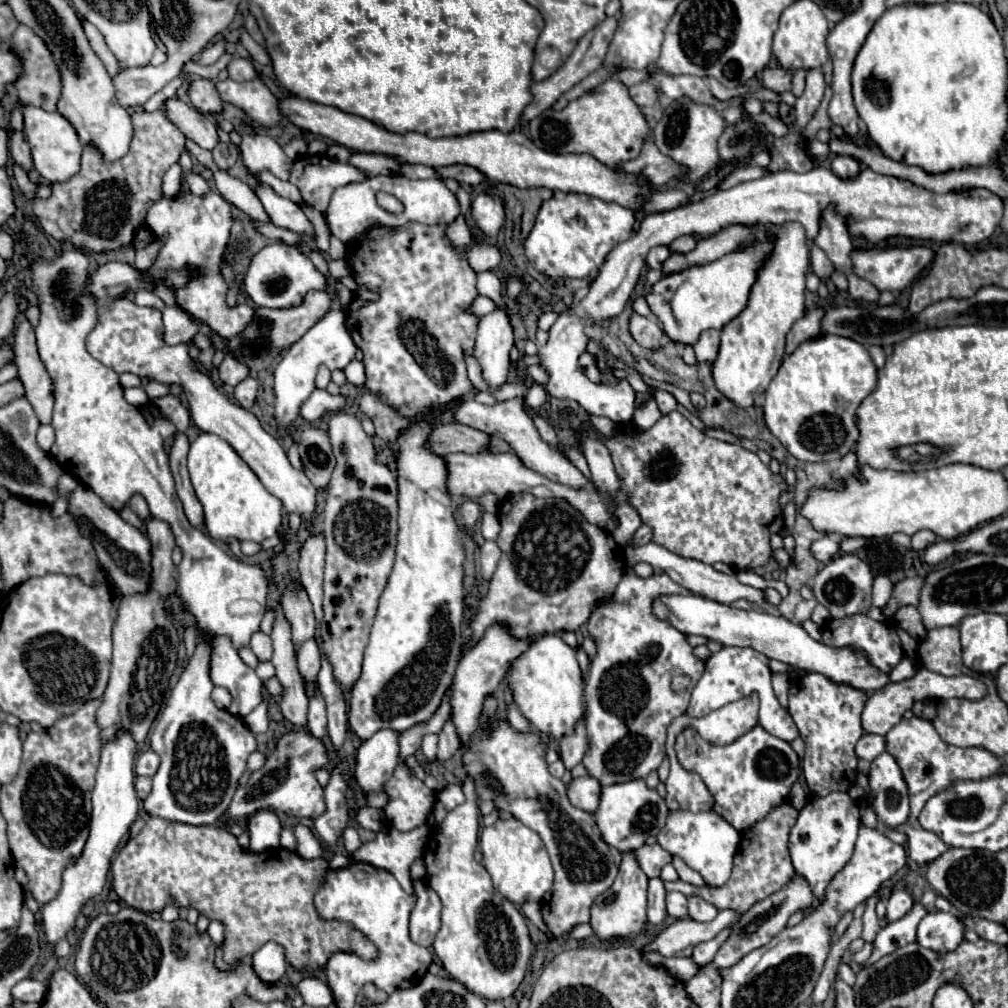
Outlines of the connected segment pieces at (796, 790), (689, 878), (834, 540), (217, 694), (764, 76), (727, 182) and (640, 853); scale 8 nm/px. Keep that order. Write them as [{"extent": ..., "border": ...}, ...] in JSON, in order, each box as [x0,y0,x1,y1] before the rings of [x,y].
[{"extent":[788,783,808,811],"border":[[[794,783],[792,791],[790,791],[790,799],[788,799],[790,805],[800,811],[800,809],[806,805],[806,799],[808,799],[808,797],[806,797],[806,791],[802,789],[802,785],[800,785],[800,783]]]},{"extent":[672,857,704,887],"border":[[[674,857],[674,859],[672,859],[672,865],[674,865],[674,869],[678,871],[678,875],[680,875],[680,879],[682,879],[682,881],[692,883],[692,885],[696,885],[696,887],[702,887],[702,885],[704,885],[702,875],[698,875],[698,871],[694,871],[694,869],[686,867],[686,863],[682,863],[682,859]]]},{"extent":[810,535,840,563],"border":[[[824,535],[824,537],[816,539],[810,545],[810,553],[820,563],[828,563],[838,553],[838,549],[840,549],[840,539],[838,537],[830,537],[830,535]]]},{"extent":[211,686,232,710],"border":[[[215,686],[211,693],[211,698],[215,705],[222,710],[227,710],[232,702],[229,691],[223,687]]]},{"extent":[758,67,790,93],"border":[[[766,67],[764,71],[758,73],[758,83],[770,91],[776,91],[776,93],[784,93],[784,91],[790,91],[790,71],[782,69],[782,67],[776,67],[776,69],[770,69]]]},{"extent":[720,167,768,189],"border":[[[744,167],[744,169],[736,169],[730,177],[726,177],[722,183],[720,183],[720,189],[726,189],[726,187],[732,187],[736,183],[742,183],[742,181],[750,181],[750,179],[760,179],[768,173],[766,167]]]},{"extent":[634,845,670,879],"border":[[[642,845],[638,851],[634,851],[634,857],[648,879],[660,877],[660,869],[670,863],[670,853],[658,845]]]}]

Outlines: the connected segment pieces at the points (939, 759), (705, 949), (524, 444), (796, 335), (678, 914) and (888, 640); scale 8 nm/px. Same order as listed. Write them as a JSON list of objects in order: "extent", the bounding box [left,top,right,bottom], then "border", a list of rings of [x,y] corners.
[{"extent":[886,717,1000,823],"border":[[[912,717],[912,719],[902,719],[896,723],[888,735],[886,735],[886,751],[896,759],[898,767],[902,769],[904,781],[908,785],[908,795],[910,795],[910,823],[918,821],[920,811],[926,803],[928,797],[934,793],[950,787],[954,781],[964,781],[964,779],[984,779],[1000,771],[1000,759],[994,757],[990,751],[980,751],[978,747],[968,747],[960,749],[954,745],[948,745],[940,739],[936,729],[928,719],[922,717]]]},{"extent":[692,929,728,967],"border":[[[728,929],[726,931],[722,931],[716,939],[712,939],[712,941],[704,941],[704,943],[700,943],[700,945],[696,945],[694,947],[694,953],[692,953],[692,959],[700,965],[700,967],[704,967],[704,965],[708,965],[712,959],[714,959],[714,955],[716,955],[716,951],[718,951],[718,947],[726,941],[726,937],[728,937]]]},{"extent":[456,399,592,489],"border":[[[462,399],[460,403],[456,403],[456,419],[464,425],[470,425],[478,431],[488,433],[490,437],[500,437],[506,443],[510,443],[510,447],[514,449],[514,453],[518,455],[518,459],[522,459],[522,463],[526,463],[526,467],[530,467],[532,471],[538,471],[540,475],[546,475],[546,479],[554,479],[554,483],[562,483],[574,489],[592,489],[592,481],[570,463],[570,459],[558,451],[554,445],[542,441],[532,417],[524,411],[522,401],[520,399],[510,399],[510,401],[502,401],[502,403],[494,403],[494,405],[482,405],[474,399]]]},{"extent":[786,307,826,355],"border":[[[816,307],[812,311],[806,311],[806,315],[798,323],[794,323],[790,333],[786,335],[786,355],[792,353],[800,343],[822,333],[822,315],[826,315],[826,307]]]},{"extent":[666,893,688,919],"border":[[[668,893],[666,895],[666,907],[668,907],[668,915],[674,919],[684,919],[688,915],[686,897],[682,893]]]},{"extent":[822,613,904,673],"border":[[[862,613],[850,615],[846,619],[832,619],[822,631],[822,643],[828,647],[856,649],[870,661],[870,665],[874,665],[882,673],[890,673],[900,663],[900,659],[904,657],[904,651],[902,651],[902,645],[900,645],[900,639],[898,639],[894,627],[890,623],[874,621]]]}]

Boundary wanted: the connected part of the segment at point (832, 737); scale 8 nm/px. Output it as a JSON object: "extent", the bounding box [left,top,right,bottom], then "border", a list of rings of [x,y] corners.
{"extent":[788,673,868,797],"border":[[[806,673],[792,683],[788,693],[788,711],[800,731],[800,737],[806,743],[802,771],[812,795],[824,797],[836,787],[840,791],[846,791],[854,783],[858,765],[854,745],[864,735],[860,725],[860,713],[866,699],[868,697],[862,689],[850,687],[846,683],[834,683],[822,673]]]}

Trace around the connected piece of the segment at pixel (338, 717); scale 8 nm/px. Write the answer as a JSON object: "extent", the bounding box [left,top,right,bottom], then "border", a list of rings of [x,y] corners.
{"extent":[318,655,348,751],"border":[[[322,655],[322,669],[320,669],[320,675],[318,675],[318,683],[320,683],[320,691],[324,695],[326,709],[328,709],[328,735],[332,739],[334,749],[340,751],[342,745],[344,745],[346,723],[348,723],[346,701],[344,701],[344,695],[342,695],[340,687],[334,683],[332,667],[324,659],[324,655]]]}

